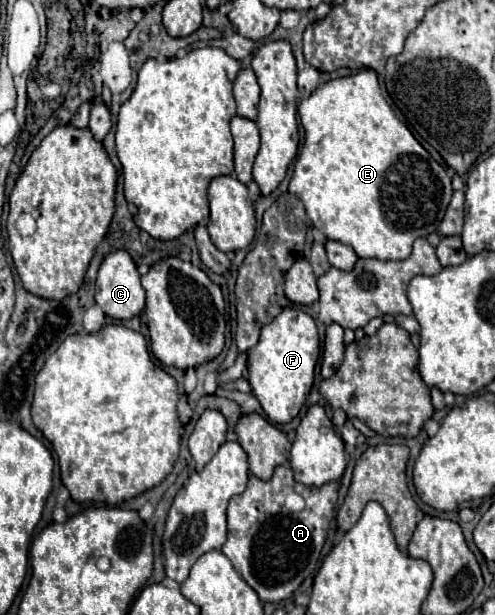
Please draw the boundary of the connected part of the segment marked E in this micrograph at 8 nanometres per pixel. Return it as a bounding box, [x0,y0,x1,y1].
[289,69,453,261]

